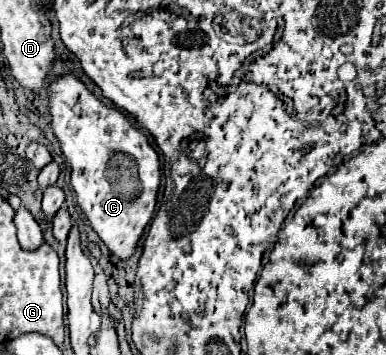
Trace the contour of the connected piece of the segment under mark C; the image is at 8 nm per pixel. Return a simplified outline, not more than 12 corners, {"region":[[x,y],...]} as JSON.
{"region":[[73,75],[53,133],[89,225],[119,261],[153,219],[147,135]]}

